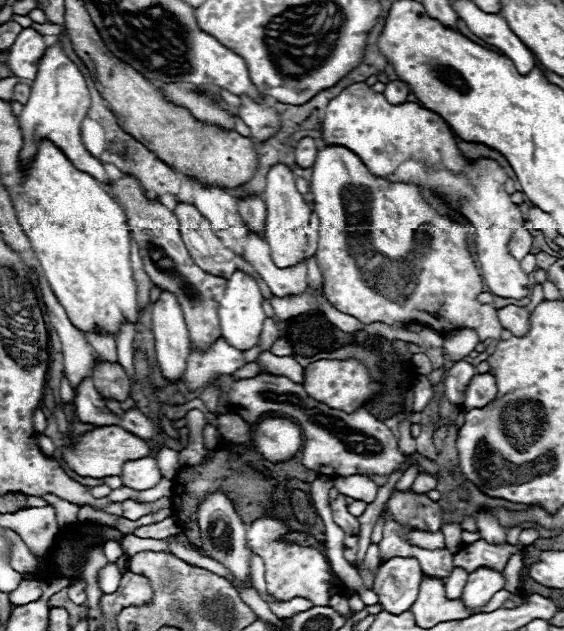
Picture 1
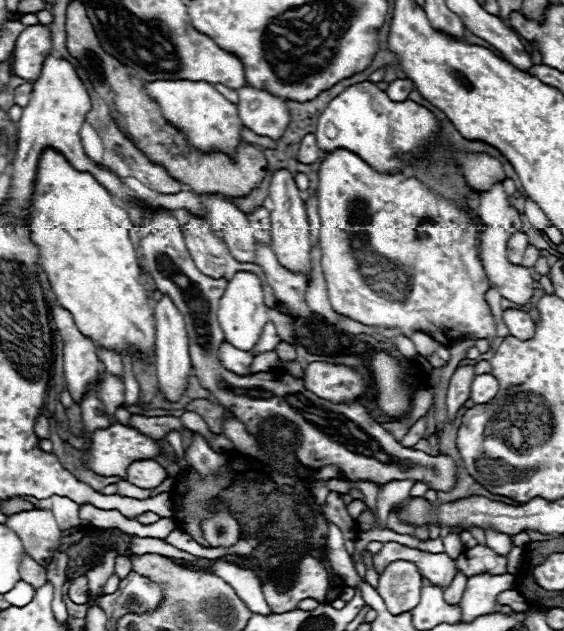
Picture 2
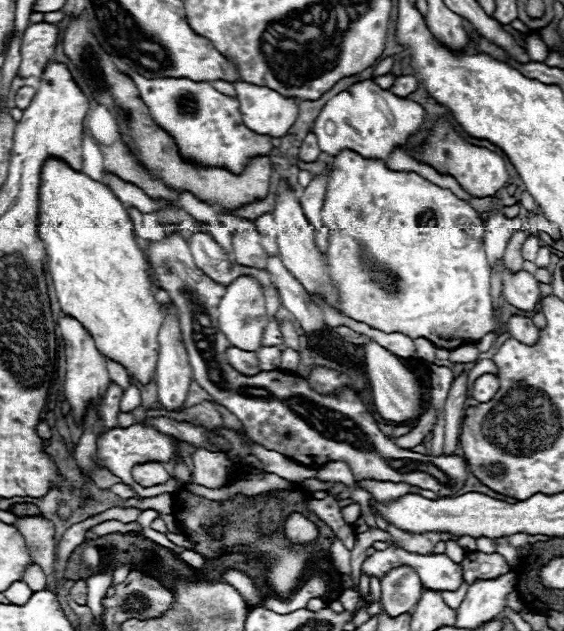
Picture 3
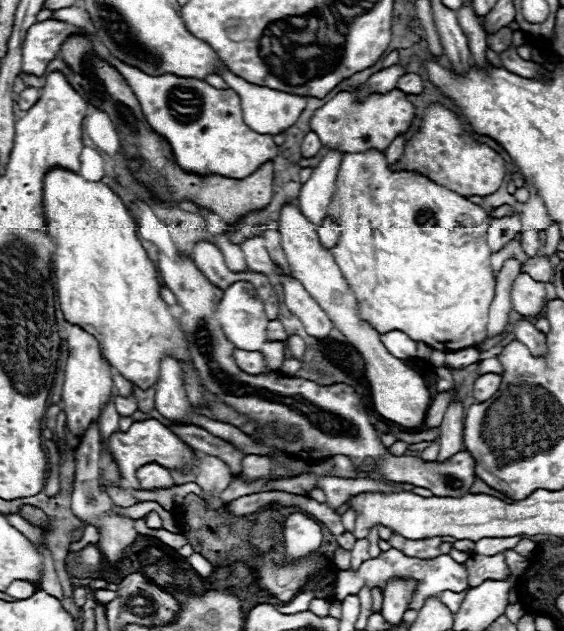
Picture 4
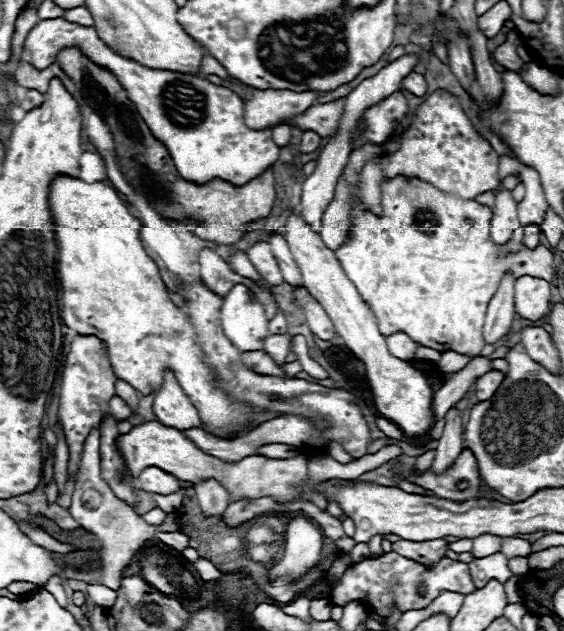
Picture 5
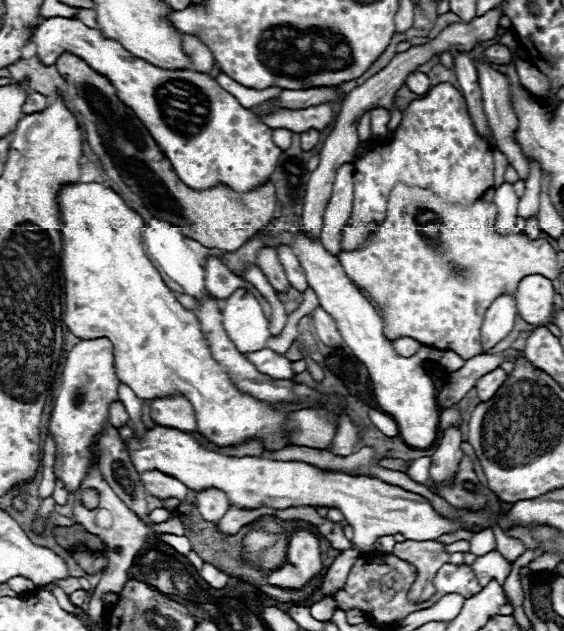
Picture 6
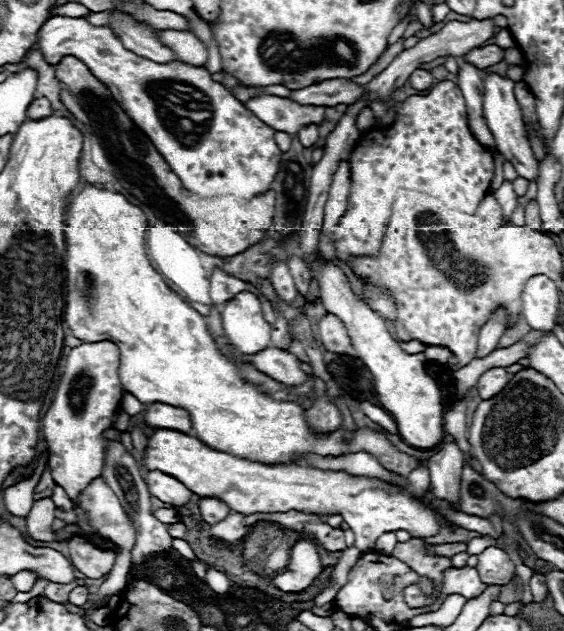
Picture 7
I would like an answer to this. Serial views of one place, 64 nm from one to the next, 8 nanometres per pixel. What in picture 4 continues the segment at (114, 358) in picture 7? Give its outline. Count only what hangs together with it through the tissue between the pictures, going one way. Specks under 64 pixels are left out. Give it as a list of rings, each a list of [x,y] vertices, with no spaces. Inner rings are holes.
[[[64,322],[66,342],[68,342],[68,360],[64,372],[64,386],[62,386],[62,408],[66,412],[66,426],[72,434],[82,436],[90,422],[98,420],[100,410],[106,406],[112,394],[112,368],[108,360],[102,356],[98,342],[92,334],[84,332],[76,324]]]

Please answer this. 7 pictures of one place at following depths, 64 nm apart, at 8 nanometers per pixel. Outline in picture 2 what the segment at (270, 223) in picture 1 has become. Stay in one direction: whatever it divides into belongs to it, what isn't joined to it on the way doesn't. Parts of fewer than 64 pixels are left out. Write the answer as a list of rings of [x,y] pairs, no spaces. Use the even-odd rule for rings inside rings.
[[[276,170],[272,174],[270,186],[268,186],[268,198],[272,202],[270,236],[272,236],[274,254],[284,268],[288,268],[292,272],[304,272],[308,278],[308,274],[310,274],[310,228],[308,228],[306,204],[300,198],[300,190],[296,188],[294,178],[288,170]]]

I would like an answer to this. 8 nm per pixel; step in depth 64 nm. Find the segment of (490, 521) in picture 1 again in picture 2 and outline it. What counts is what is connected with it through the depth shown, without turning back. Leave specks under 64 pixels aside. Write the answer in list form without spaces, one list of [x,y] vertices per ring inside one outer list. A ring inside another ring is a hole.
[[[488,528],[488,530],[484,530],[484,536],[486,536],[486,544],[488,544],[494,552],[504,554],[504,556],[510,552],[510,548],[512,548],[512,540],[510,540],[508,534],[504,534],[504,532],[496,532],[494,528]]]

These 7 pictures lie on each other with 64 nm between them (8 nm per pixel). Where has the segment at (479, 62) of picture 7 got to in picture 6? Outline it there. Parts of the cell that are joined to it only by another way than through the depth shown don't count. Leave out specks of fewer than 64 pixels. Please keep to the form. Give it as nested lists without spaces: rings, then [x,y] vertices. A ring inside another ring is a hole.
[[[502,44],[486,48],[484,54],[486,54],[488,62],[492,62],[492,64],[510,64],[512,62],[512,50],[508,46],[502,46]]]

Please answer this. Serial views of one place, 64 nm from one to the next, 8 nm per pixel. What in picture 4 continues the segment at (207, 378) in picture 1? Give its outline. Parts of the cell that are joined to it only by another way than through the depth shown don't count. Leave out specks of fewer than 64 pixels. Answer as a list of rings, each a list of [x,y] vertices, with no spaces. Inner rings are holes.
[[[236,348],[232,356],[234,356],[238,368],[244,370],[244,372],[248,372],[248,374],[270,372],[270,368],[266,368],[266,364],[264,364],[264,356],[262,356],[260,352],[240,352],[240,350]]]

